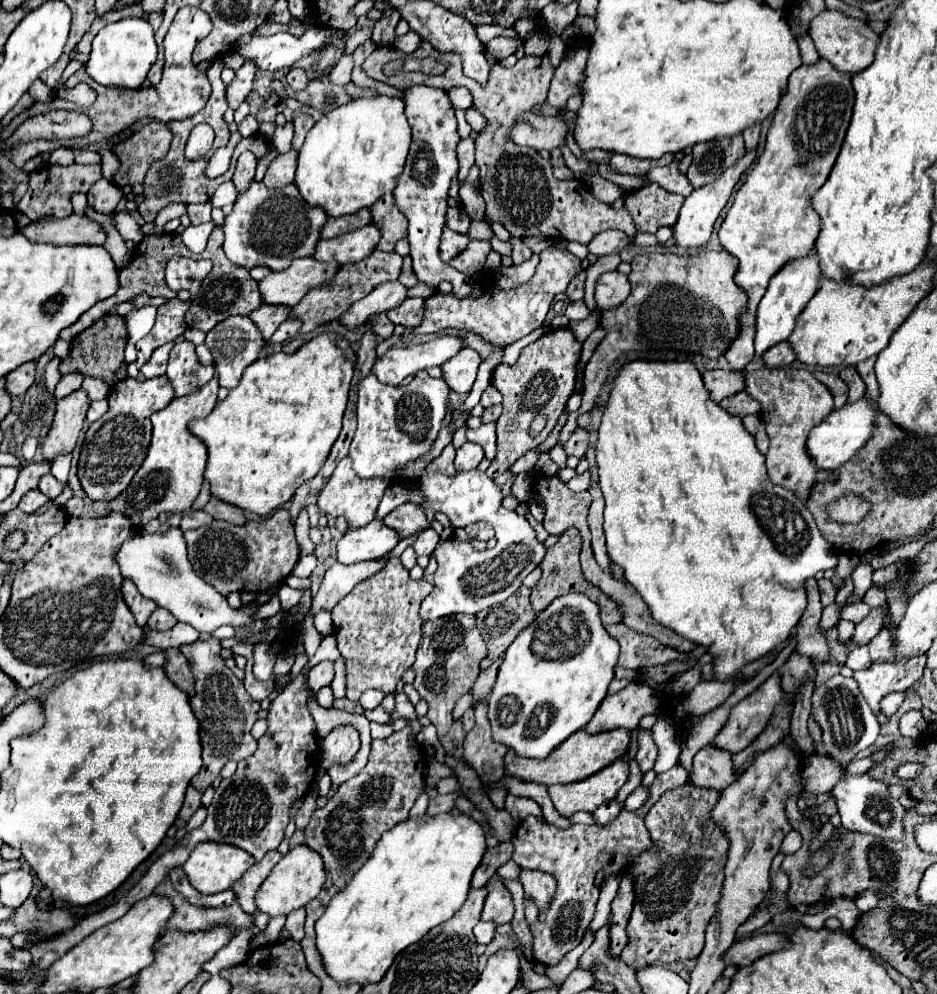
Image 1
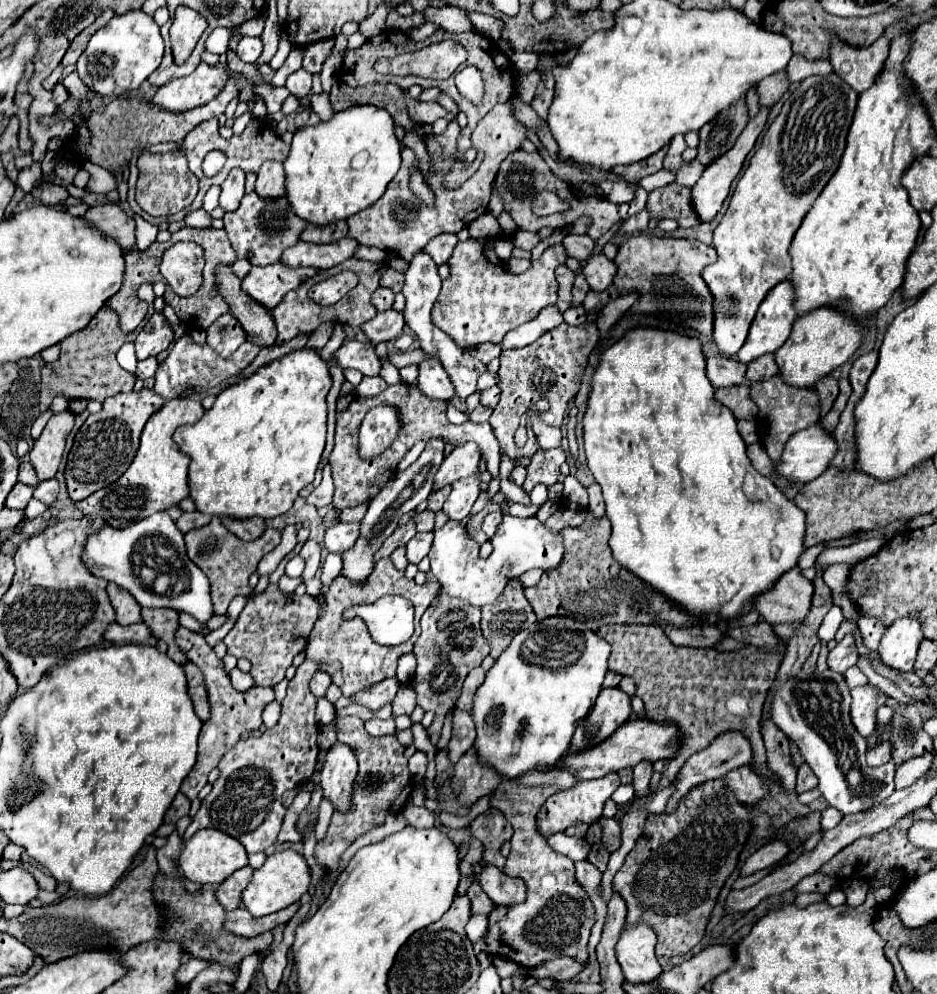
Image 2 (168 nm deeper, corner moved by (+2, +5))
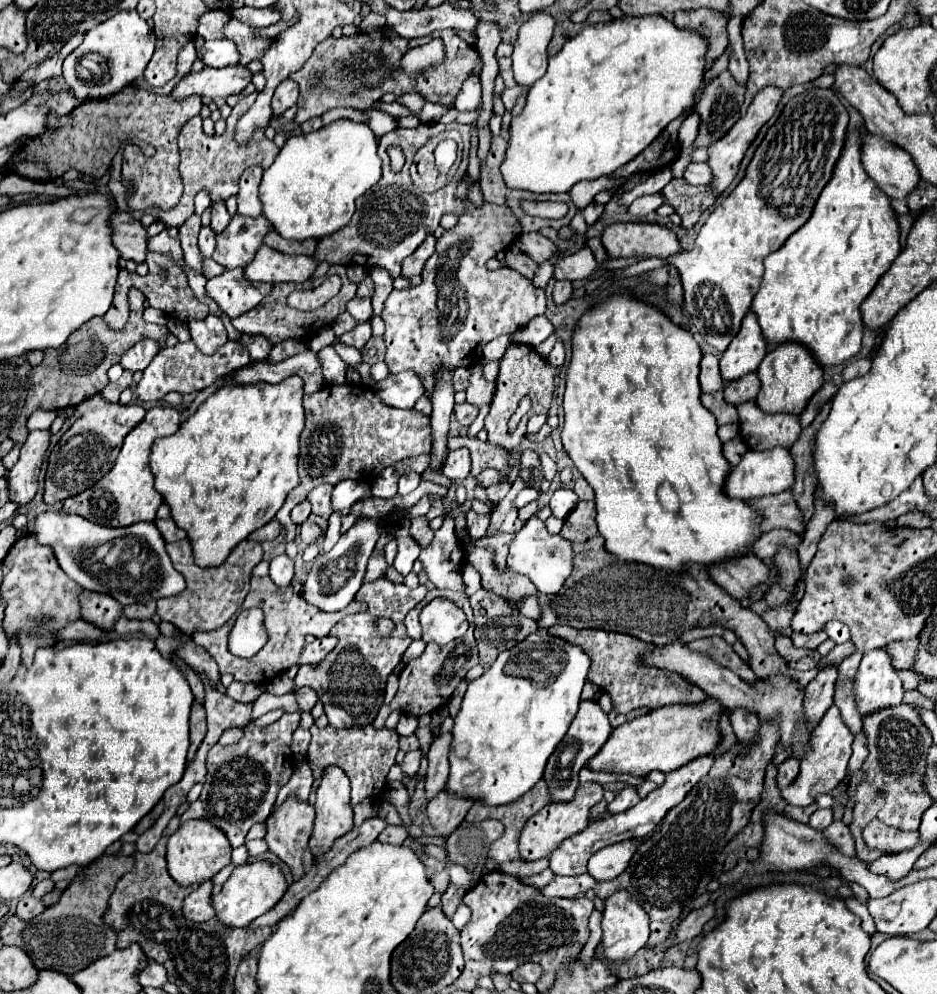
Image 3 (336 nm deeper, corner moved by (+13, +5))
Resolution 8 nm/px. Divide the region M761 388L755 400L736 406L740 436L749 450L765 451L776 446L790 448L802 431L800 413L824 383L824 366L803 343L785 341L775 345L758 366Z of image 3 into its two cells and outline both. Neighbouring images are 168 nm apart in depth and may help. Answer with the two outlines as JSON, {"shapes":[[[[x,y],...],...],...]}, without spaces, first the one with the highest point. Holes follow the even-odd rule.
{"shapes":[[[[785,341],[768,351],[758,366],[757,375],[761,388],[755,401],[762,410],[768,413],[793,412],[800,416],[811,396],[824,383],[824,366],[805,344]]],[[[755,400],[736,406],[740,436],[749,450],[765,451],[776,446],[790,448],[802,431],[799,415],[793,412],[768,413]]]]}

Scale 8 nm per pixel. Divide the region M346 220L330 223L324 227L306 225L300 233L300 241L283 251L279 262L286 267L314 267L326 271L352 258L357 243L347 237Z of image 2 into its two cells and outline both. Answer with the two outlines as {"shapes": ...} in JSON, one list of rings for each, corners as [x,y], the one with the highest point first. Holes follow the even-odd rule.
{"shapes":[[[[346,220],[330,223],[324,227],[316,227],[314,225],[306,225],[306,229],[300,233],[300,240],[317,245],[326,245],[347,236],[348,225]]],[[[347,236],[326,245],[300,240],[283,251],[279,262],[289,268],[314,267],[318,271],[326,271],[352,258],[357,248],[357,243]]]]}

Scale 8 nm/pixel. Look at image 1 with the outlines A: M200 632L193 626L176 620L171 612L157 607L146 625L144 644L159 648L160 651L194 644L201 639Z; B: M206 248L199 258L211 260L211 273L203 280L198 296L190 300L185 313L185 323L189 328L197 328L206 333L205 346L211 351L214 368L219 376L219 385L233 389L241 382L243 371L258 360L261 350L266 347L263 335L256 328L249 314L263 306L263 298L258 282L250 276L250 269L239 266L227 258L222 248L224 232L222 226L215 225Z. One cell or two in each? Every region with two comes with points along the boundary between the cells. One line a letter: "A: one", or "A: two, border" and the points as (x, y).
A: two, border (178, 621), (166, 630), (146, 629)
B: two, border (248, 316), (236, 314), (225, 317), (205, 332)

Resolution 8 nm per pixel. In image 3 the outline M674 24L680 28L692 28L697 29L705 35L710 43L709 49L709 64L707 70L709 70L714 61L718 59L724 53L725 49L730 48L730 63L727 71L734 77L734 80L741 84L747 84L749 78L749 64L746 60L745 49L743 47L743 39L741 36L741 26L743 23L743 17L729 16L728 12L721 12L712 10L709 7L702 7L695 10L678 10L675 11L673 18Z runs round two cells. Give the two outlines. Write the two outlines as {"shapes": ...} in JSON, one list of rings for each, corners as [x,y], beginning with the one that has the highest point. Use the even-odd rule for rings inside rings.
{"shapes":[[[[702,7],[695,10],[678,10],[673,15],[673,22],[680,28],[697,29],[705,35],[710,43],[709,70],[714,61],[729,48],[728,22],[731,16],[728,12],[712,10]]],[[[731,16],[728,22],[729,48],[731,49],[730,63],[727,71],[734,77],[734,80],[741,84],[747,84],[749,78],[749,64],[746,60],[741,26],[743,17]]]]}

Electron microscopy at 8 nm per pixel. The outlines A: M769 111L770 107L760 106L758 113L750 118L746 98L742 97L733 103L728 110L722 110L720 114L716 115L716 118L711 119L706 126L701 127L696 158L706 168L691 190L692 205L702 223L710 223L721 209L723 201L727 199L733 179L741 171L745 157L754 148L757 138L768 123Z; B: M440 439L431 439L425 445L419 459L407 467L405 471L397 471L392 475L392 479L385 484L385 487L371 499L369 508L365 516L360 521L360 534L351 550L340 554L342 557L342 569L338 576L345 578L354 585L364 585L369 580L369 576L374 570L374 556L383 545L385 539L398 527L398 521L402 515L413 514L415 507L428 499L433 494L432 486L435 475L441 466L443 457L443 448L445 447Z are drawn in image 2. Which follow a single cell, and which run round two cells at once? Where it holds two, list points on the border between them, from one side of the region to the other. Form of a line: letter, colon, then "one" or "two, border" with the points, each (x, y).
A: two, border (750, 118), (733, 144), (706, 166)
B: one

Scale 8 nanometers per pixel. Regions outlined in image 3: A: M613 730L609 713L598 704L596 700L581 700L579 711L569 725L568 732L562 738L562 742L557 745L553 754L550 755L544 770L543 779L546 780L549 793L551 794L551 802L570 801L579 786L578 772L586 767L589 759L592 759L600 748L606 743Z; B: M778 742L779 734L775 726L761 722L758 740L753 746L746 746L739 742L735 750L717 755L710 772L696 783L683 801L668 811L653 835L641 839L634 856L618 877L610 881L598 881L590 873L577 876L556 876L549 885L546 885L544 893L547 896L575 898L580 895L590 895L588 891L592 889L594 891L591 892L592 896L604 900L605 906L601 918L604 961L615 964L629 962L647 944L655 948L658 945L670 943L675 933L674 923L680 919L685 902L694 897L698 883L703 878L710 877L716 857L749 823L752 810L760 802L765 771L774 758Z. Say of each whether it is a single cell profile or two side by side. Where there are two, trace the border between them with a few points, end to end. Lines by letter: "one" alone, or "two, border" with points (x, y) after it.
A: one
B: two, border (604, 900), (616, 890), (625, 890), (648, 916), (650, 933), (647, 943)

